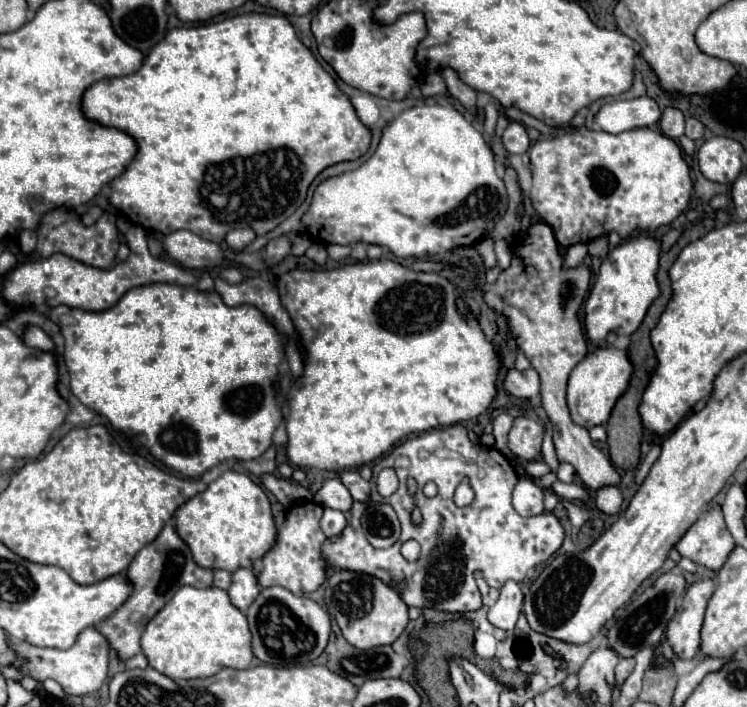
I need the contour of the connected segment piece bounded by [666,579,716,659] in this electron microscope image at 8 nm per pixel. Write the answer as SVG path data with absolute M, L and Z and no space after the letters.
M712 579L696 581L686 589L682 605L668 623L668 643L678 659L694 659L700 651L700 627L704 621L704 611L708 599L712 597L716 585Z

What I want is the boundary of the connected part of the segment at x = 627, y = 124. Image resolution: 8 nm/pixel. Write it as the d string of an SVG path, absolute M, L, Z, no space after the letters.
M630 90L623 94L629 93L631 95L626 98L621 98L621 96L612 98L594 115L594 121L600 125L602 131L618 135L622 131L630 131L636 127L654 127L658 123L660 109L656 101L646 94L632 98Z

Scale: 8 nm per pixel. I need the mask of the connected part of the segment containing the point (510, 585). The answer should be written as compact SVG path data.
M506 581L500 589L498 601L488 611L488 621L504 631L514 629L518 615L522 611L522 591L516 581Z

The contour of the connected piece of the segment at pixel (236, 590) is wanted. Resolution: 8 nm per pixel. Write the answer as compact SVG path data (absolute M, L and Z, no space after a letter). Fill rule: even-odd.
M236 569L232 573L232 585L228 589L230 601L234 607L238 607L242 613L246 613L248 605L258 597L260 589L256 585L256 575L250 569Z

